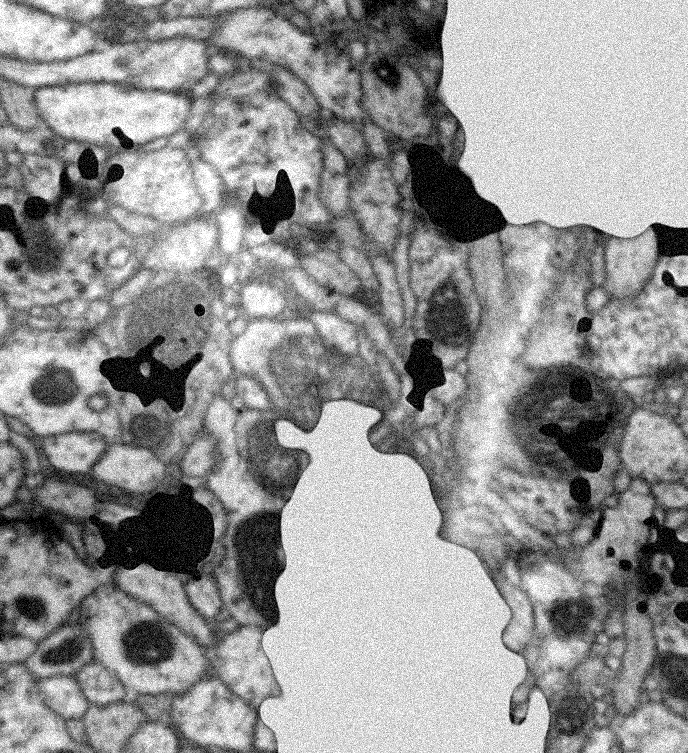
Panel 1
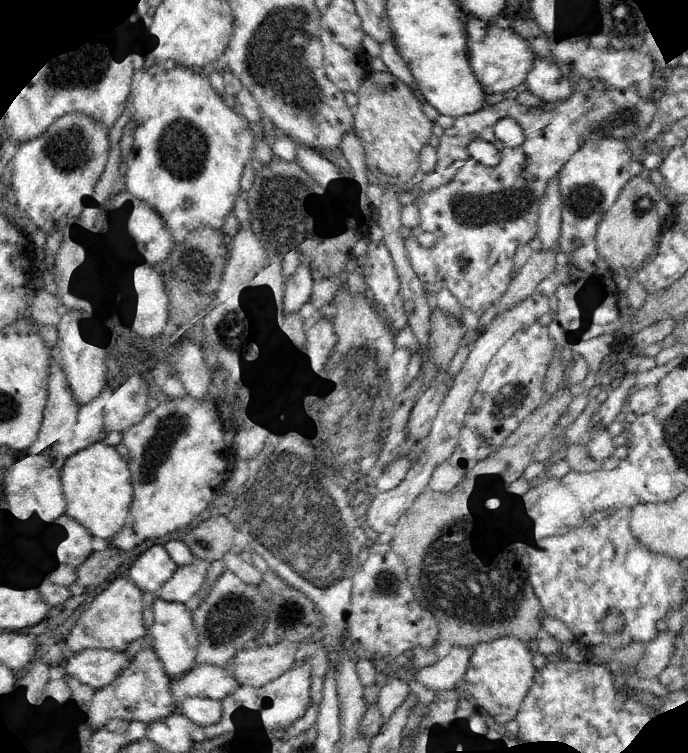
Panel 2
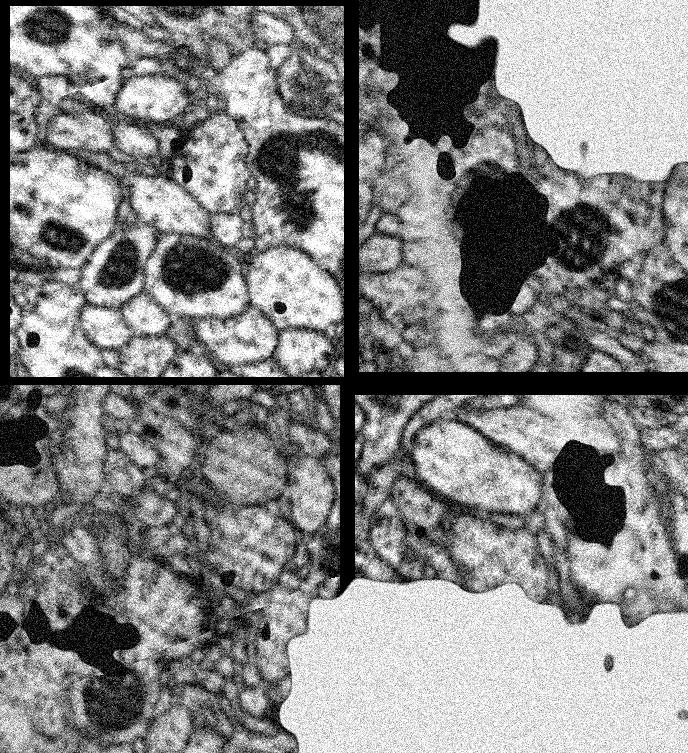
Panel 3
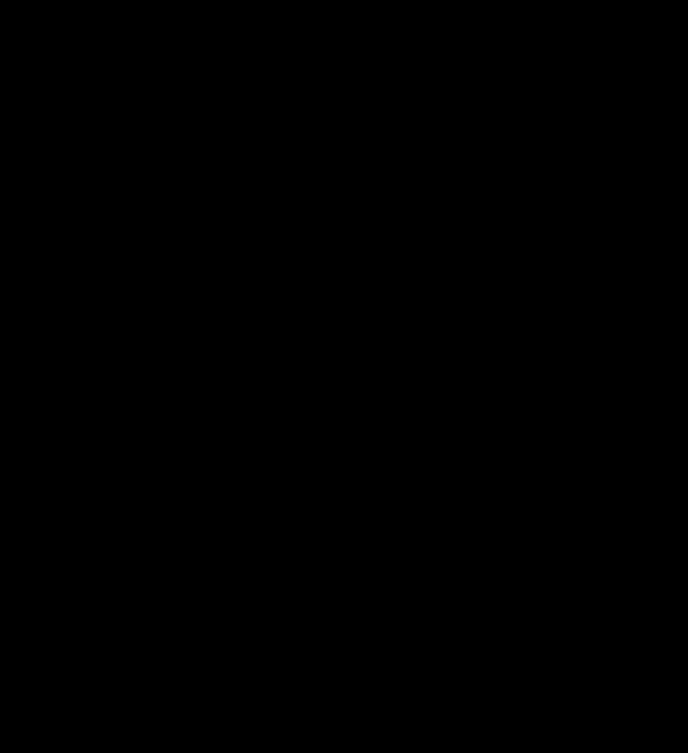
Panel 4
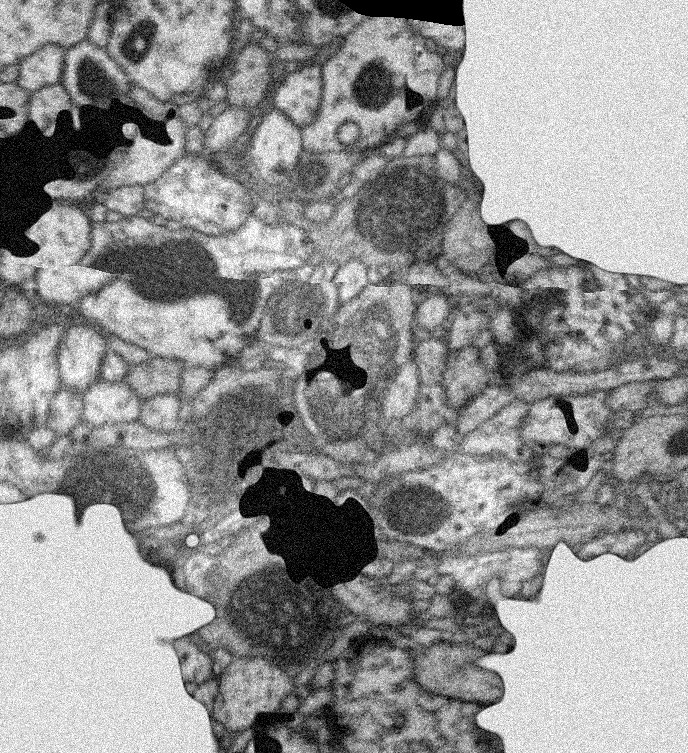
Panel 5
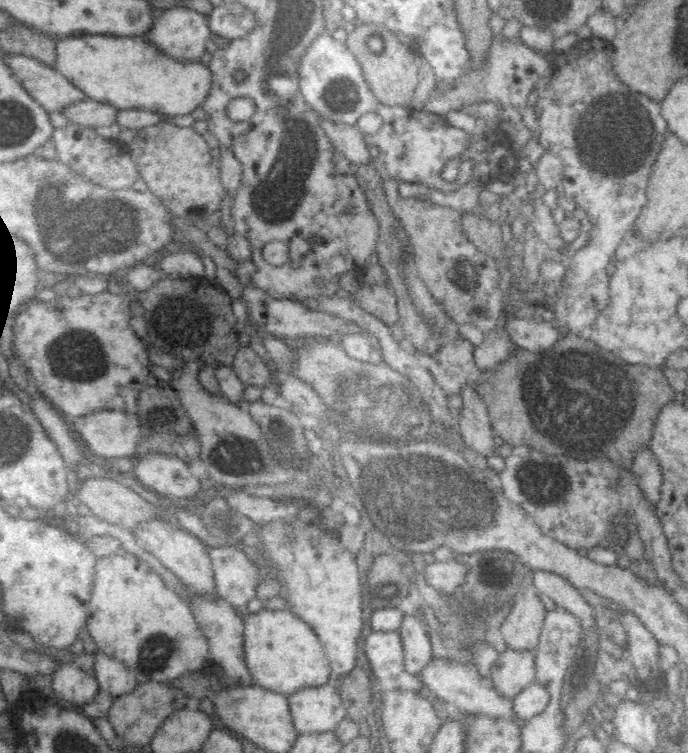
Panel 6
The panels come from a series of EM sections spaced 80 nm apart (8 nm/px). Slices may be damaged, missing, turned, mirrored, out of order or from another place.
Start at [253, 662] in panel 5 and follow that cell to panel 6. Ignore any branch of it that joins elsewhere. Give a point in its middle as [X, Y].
[685, 448]

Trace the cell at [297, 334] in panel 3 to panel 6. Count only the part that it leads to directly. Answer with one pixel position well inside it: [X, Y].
[319, 710]

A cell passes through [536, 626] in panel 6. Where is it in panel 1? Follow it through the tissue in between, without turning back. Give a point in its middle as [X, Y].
[517, 625]

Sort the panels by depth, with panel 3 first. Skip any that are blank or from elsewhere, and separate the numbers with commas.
3, 5, 1, 2, 6

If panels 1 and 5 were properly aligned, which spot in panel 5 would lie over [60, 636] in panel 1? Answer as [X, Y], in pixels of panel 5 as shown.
[104, 72]

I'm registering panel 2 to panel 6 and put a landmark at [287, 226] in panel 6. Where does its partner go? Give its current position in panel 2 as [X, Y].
[453, 237]

